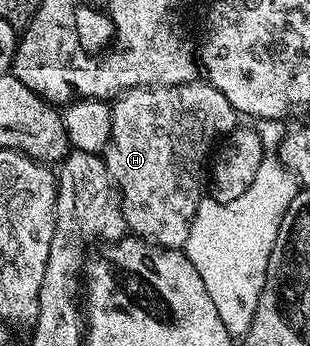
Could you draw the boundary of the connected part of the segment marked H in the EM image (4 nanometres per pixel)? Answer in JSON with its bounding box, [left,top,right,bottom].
[104,80,236,250]

